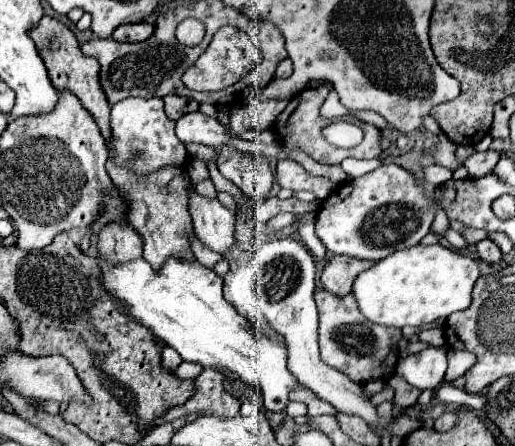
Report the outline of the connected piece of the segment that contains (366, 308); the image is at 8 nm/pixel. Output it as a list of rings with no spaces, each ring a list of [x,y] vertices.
[[[417,244],[399,250],[361,272],[353,284],[353,294],[363,316],[375,324],[395,328],[421,326],[471,306],[471,292],[479,276],[479,266],[471,256],[459,254],[441,244]]]

